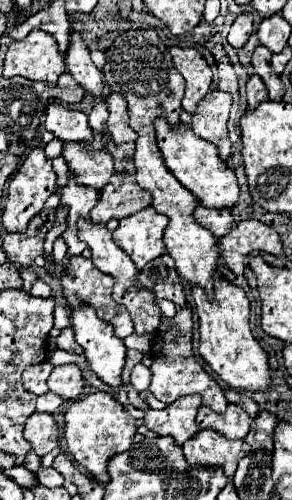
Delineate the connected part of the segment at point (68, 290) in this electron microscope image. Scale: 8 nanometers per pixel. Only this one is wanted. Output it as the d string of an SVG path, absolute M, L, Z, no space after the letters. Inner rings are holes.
M79 255L79 257L71 257L67 269L63 271L61 285L63 285L63 295L65 295L65 299L67 299L69 305L79 305L79 303L89 303L89 305L93 305L93 307L97 309L97 315L99 315L103 321L111 323L111 325L115 327L115 333L117 333L121 339L125 339L127 335L133 333L133 321L131 321L129 313L127 313L127 307L121 305L121 303L117 303L117 301L111 297L115 279L113 279L111 275L101 273L101 271L93 265L91 259L85 259L85 257L81 257L81 255Z

